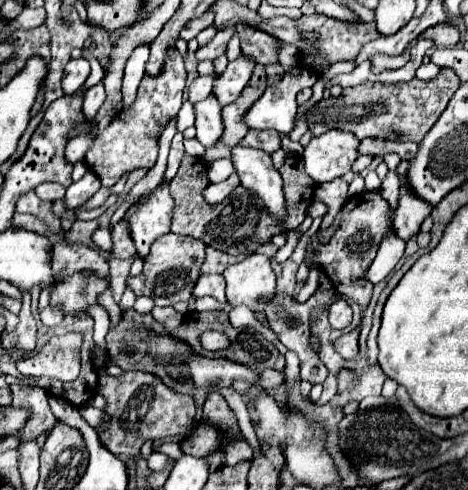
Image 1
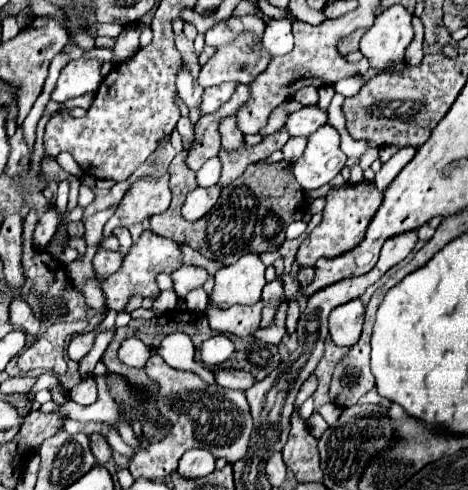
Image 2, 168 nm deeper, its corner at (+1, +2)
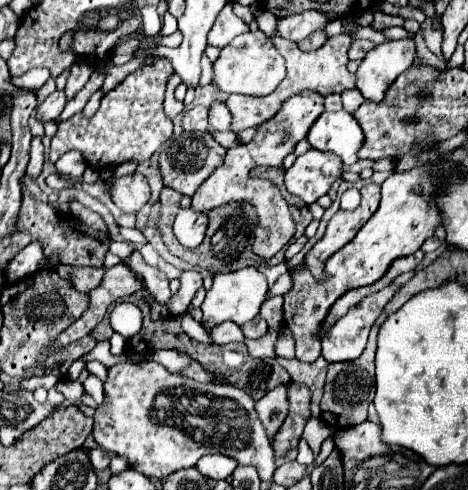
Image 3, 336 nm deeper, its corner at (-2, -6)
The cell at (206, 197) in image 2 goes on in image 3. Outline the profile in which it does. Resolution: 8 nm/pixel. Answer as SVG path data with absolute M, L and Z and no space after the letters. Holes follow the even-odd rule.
M183 208L183 210L179 210L179 214L175 218L173 234L181 246L197 248L205 238L205 228L207 228L207 216L205 214L195 212L191 208Z

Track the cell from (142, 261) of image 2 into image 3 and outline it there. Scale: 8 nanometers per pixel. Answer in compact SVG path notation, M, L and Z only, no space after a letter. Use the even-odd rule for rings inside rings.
M117 264L113 268L107 268L101 284L87 294L89 296L89 308L81 314L79 320L75 320L57 338L57 344L67 346L69 342L87 336L103 320L103 316L107 314L111 304L115 304L119 298L131 296L137 290L143 290L143 286L141 286L141 280L135 278L135 274L129 266Z

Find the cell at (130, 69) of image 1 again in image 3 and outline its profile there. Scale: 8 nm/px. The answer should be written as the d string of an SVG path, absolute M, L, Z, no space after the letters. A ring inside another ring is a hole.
M145 6L141 10L141 16L143 16L143 24L145 24L145 34L155 36L161 30L161 18L157 14L157 8L155 6Z

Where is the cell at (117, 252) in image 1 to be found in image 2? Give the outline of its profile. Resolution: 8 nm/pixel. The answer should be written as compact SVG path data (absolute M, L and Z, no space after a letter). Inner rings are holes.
M98 248L92 264L98 276L110 276L122 266L122 254L106 250L106 248Z

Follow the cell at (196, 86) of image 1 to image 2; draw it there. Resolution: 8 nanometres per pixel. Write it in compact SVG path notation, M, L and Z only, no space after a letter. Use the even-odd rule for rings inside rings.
M250 34L240 36L236 42L218 48L218 52L202 66L198 84L202 88L216 86L220 82L250 84L268 66L270 54Z

